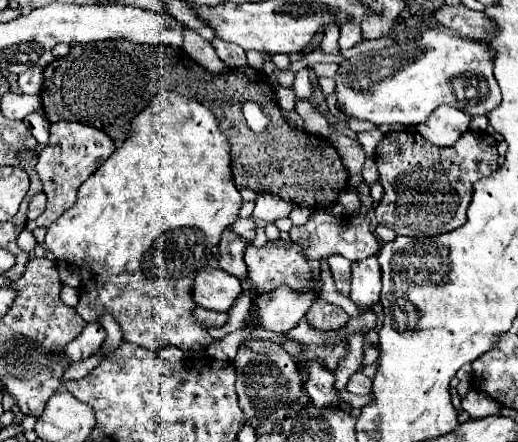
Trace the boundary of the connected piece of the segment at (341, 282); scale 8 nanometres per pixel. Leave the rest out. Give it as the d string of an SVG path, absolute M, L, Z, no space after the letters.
M330 256L330 258L326 258L326 262L330 266L330 272L332 272L338 292L348 296L350 294L350 264L352 262L344 260L344 256Z

